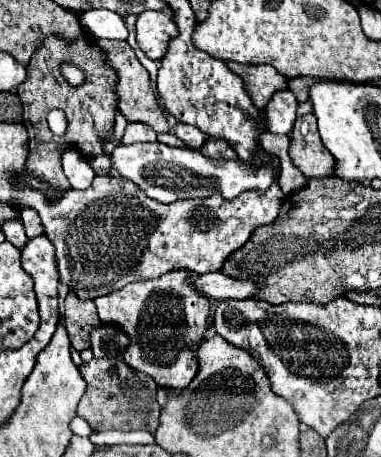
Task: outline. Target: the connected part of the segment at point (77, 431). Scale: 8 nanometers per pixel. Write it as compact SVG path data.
M75 417L71 421L71 431L73 431L73 435L83 435L83 437L89 437L91 435L89 423L85 419L81 419L81 417Z

